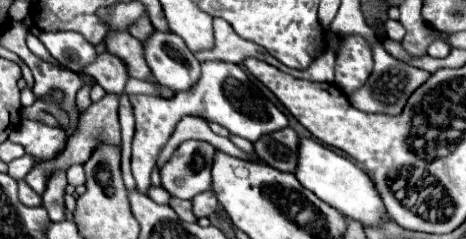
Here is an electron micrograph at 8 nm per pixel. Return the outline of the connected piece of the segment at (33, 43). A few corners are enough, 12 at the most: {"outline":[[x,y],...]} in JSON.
{"outline":[[28,34],[28,48],[48,64],[62,68],[36,36]]}

